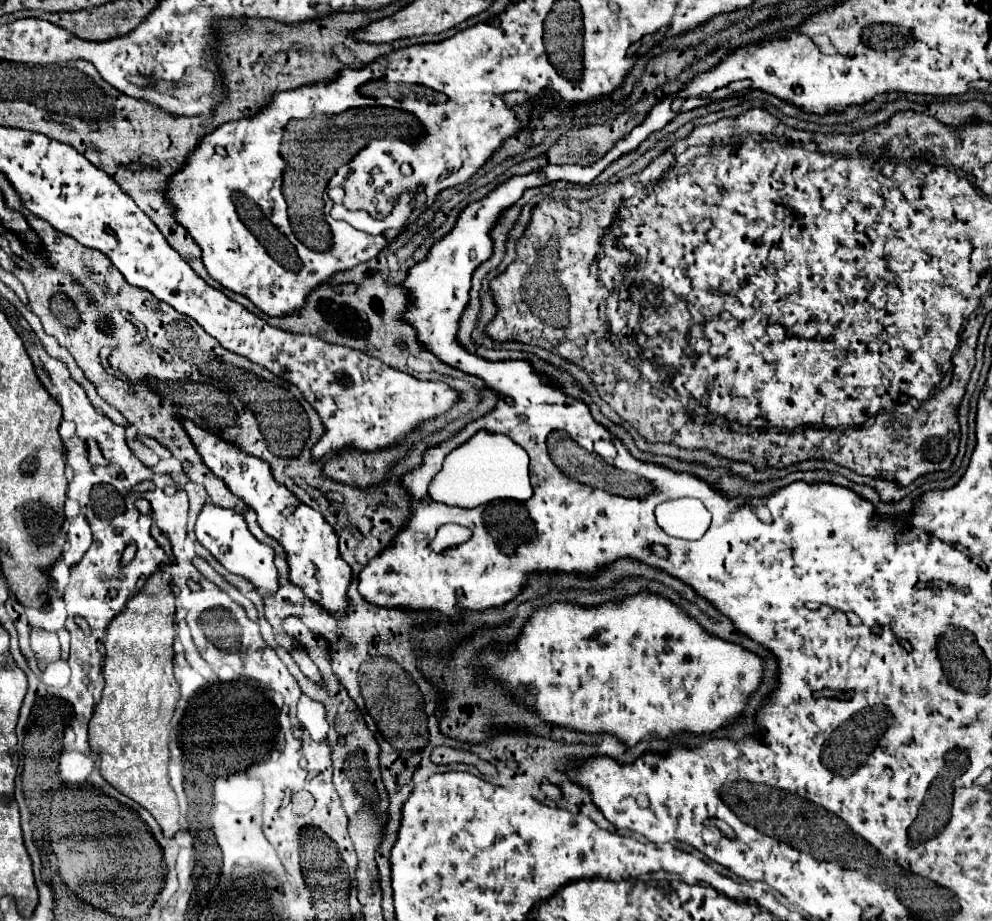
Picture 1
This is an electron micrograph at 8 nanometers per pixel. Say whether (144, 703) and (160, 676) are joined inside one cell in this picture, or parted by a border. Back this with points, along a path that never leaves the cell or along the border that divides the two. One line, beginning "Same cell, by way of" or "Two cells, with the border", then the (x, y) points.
Same cell, by way of (144, 688)

